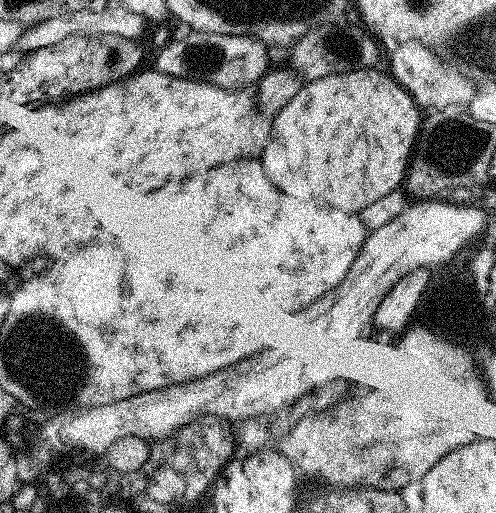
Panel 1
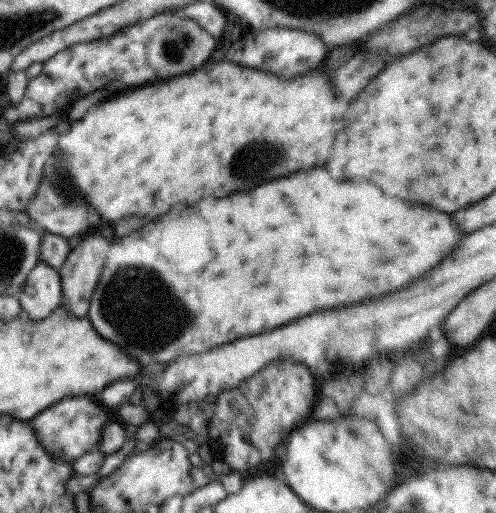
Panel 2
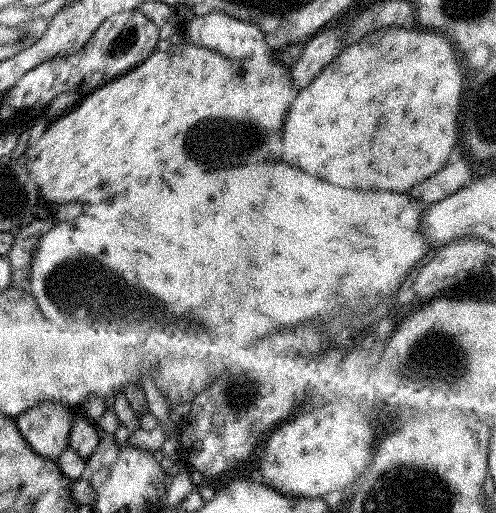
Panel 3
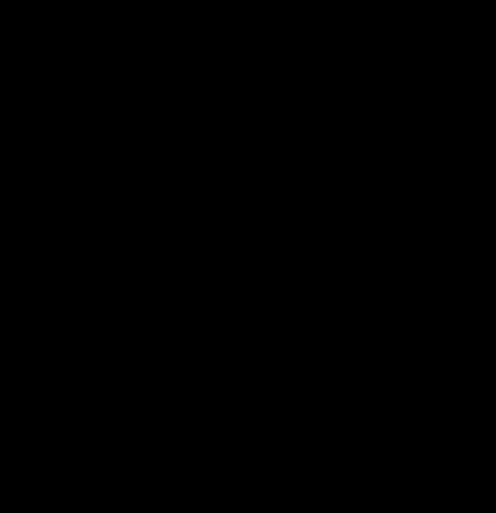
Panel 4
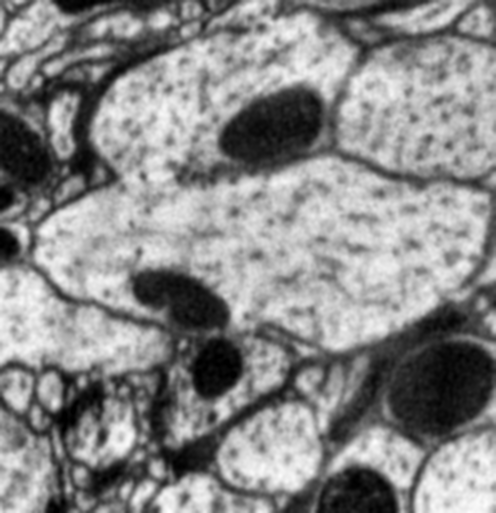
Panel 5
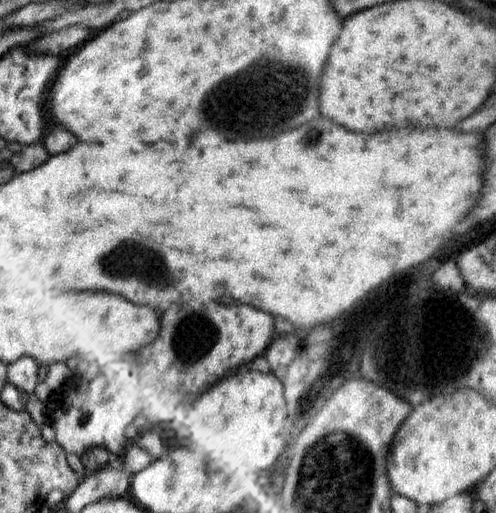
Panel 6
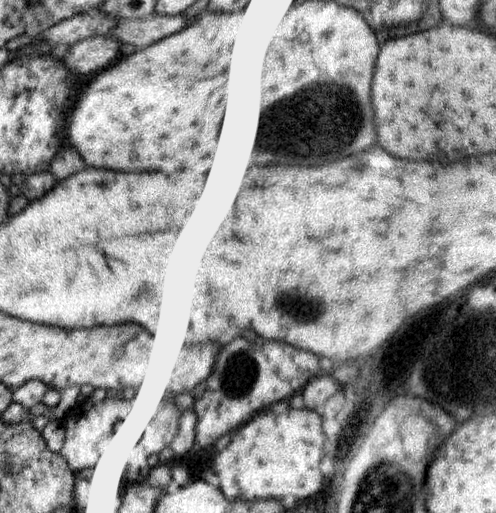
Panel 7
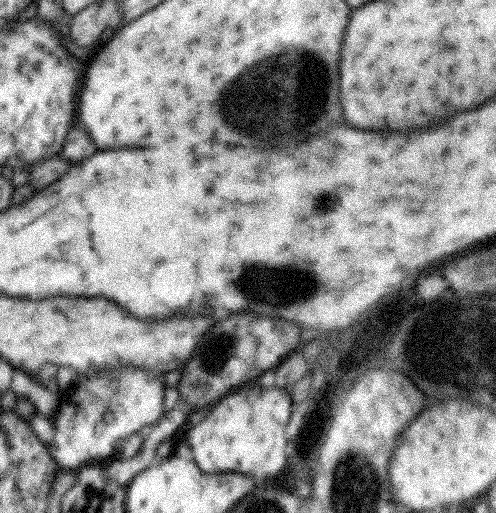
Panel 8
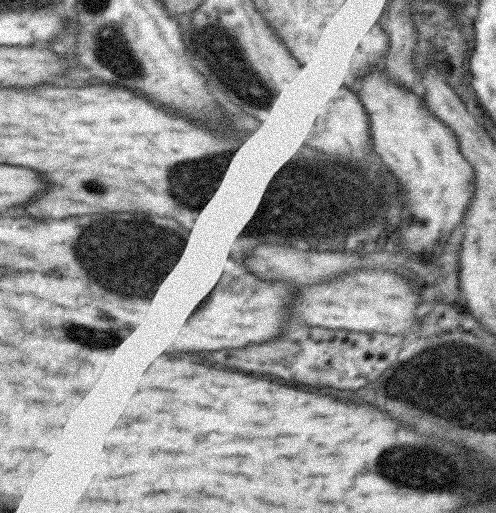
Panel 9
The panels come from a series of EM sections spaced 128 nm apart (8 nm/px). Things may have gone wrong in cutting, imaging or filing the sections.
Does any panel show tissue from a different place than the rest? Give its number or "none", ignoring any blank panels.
9

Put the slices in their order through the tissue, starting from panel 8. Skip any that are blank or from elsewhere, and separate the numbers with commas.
8, 7, 6, 5, 3, 2, 1

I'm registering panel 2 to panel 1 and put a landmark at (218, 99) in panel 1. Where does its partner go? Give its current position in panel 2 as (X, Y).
(279, 102)

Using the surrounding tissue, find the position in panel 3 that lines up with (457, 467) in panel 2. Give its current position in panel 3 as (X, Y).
(440, 413)

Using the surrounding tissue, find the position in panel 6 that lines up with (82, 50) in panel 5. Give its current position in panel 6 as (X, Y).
(27, 37)

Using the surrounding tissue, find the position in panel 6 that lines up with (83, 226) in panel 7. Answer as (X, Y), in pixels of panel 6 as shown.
(73, 187)

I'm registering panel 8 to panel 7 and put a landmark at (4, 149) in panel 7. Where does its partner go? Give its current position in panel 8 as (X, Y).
(4, 147)

